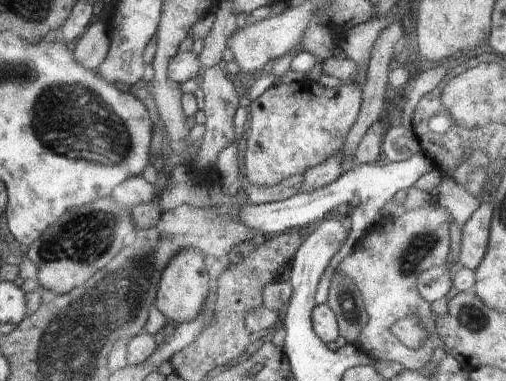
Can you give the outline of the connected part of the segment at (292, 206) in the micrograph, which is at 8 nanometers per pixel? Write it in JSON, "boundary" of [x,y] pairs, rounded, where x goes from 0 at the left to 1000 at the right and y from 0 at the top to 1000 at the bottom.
{"boundary":[[[832,396],[814,404],[804,420],[792,425],[755,423],[743,430],[704,430],[698,444],[684,449],[680,459],[670,459],[664,475],[636,491],[636,496],[625,496],[617,507],[589,504],[569,522],[520,535],[498,533],[490,517],[468,522],[466,512],[447,512],[431,475],[421,472],[409,480],[415,533],[407,533],[401,546],[419,549],[431,564],[466,564],[478,591],[502,601],[506,612],[542,612],[545,617],[569,606],[569,601],[609,601],[626,572],[640,575],[650,562],[660,559],[668,538],[676,538],[676,533],[688,535],[700,517],[709,512],[711,535],[706,546],[696,546],[696,591],[692,591],[686,638],[652,680],[652,690],[642,706],[623,766],[623,795],[644,798],[656,719],[668,703],[668,696],[676,690],[676,680],[684,680],[684,675],[692,675],[700,664],[711,627],[723,622],[723,612],[735,601],[735,591],[755,575],[757,564],[751,562],[755,546],[775,522],[796,514],[802,496],[816,488],[830,462],[856,444],[862,444],[860,428],[854,428],[854,417],[846,417]]]}

